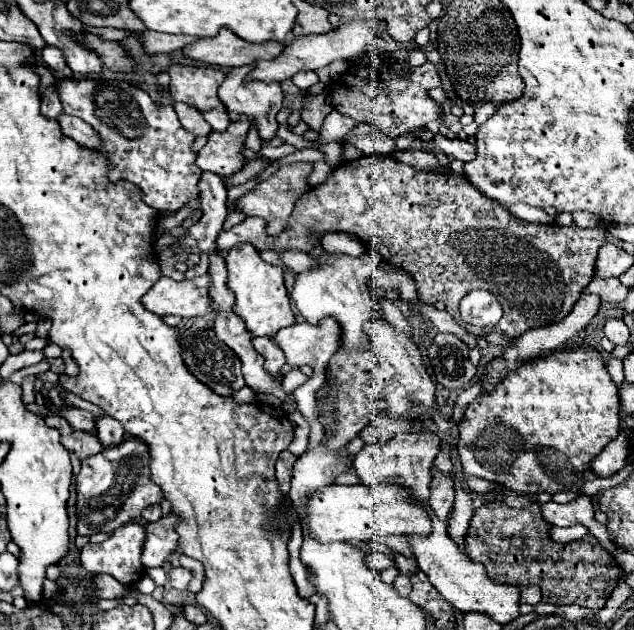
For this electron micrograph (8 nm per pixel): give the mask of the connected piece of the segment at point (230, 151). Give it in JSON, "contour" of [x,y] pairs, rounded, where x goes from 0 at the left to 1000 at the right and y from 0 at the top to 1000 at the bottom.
{"contour":[[[380,184],[374,194],[364,194],[358,200],[358,206],[352,206],[352,210],[339,210],[336,206],[326,216],[326,229],[311,244],[311,263],[317,270],[330,270],[330,273],[339,273],[345,279],[364,279],[364,276],[377,273],[383,267],[380,238],[383,238],[383,225],[386,225],[390,206],[393,206],[393,187],[386,187],[386,184]]]}

